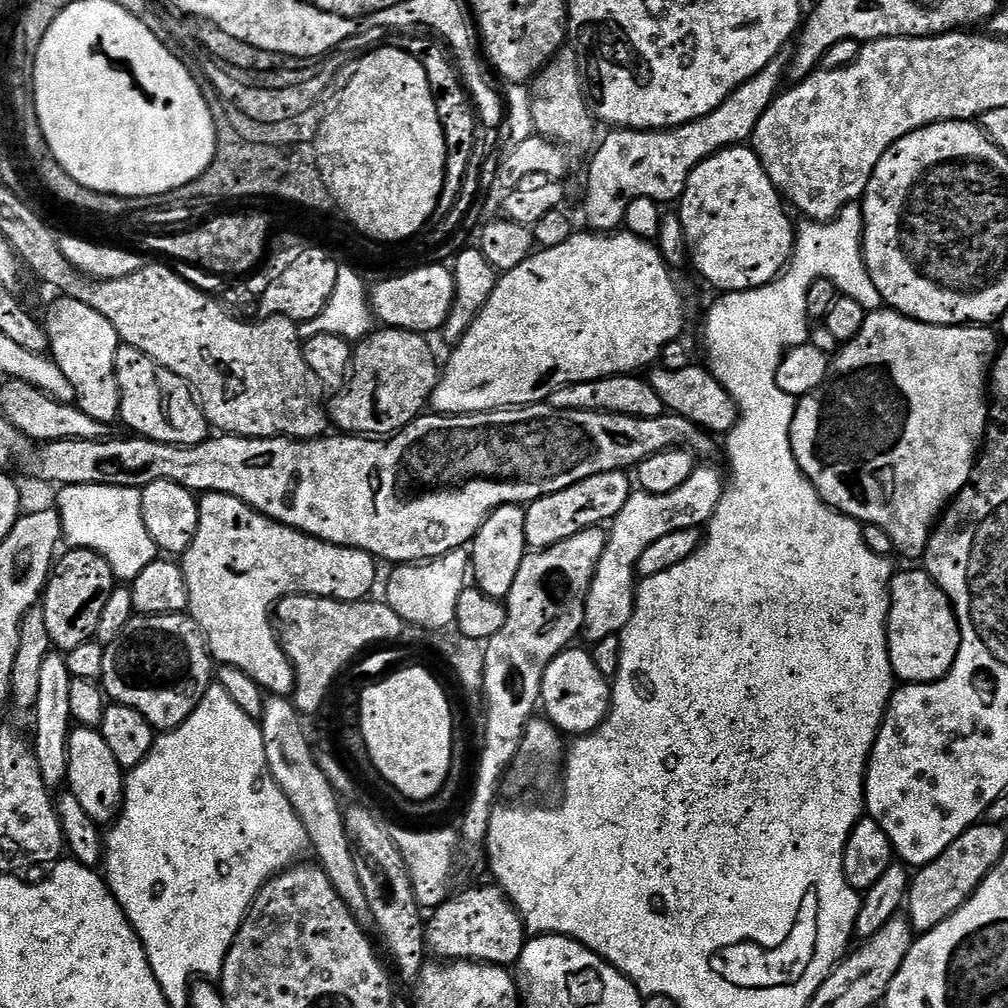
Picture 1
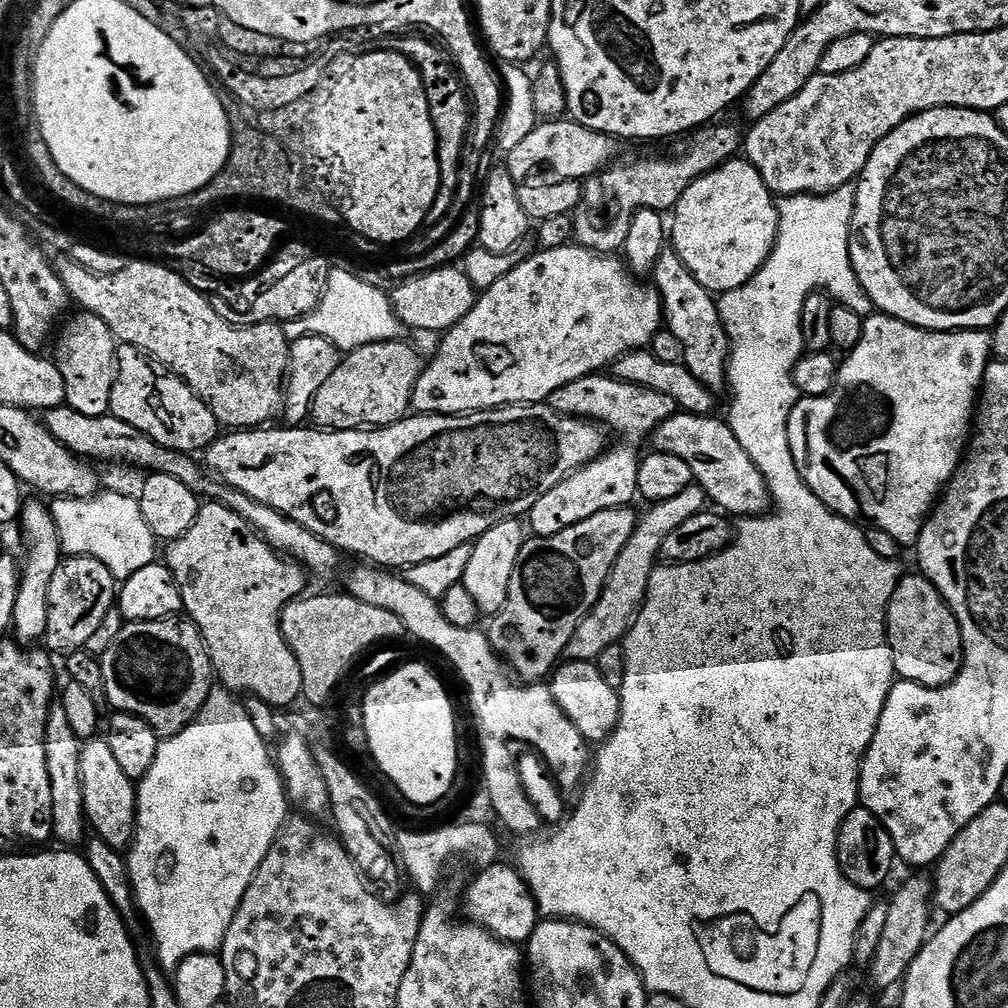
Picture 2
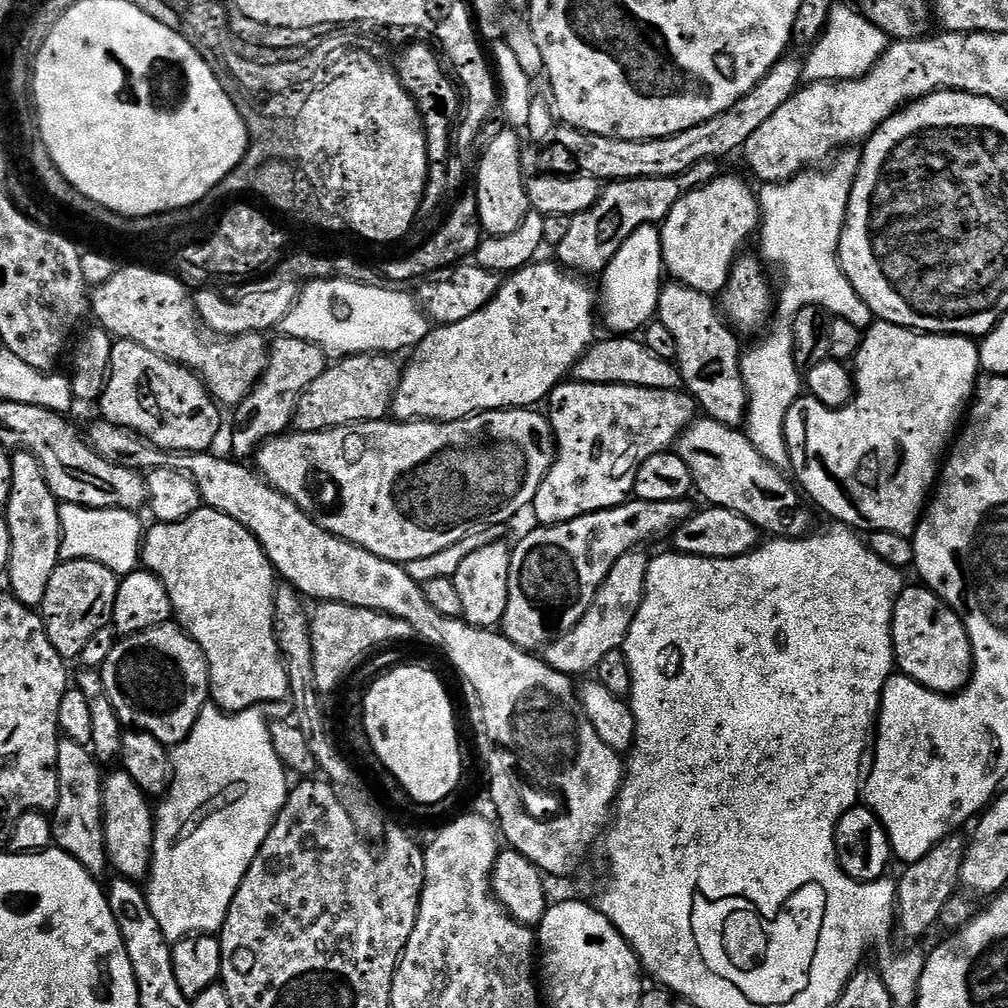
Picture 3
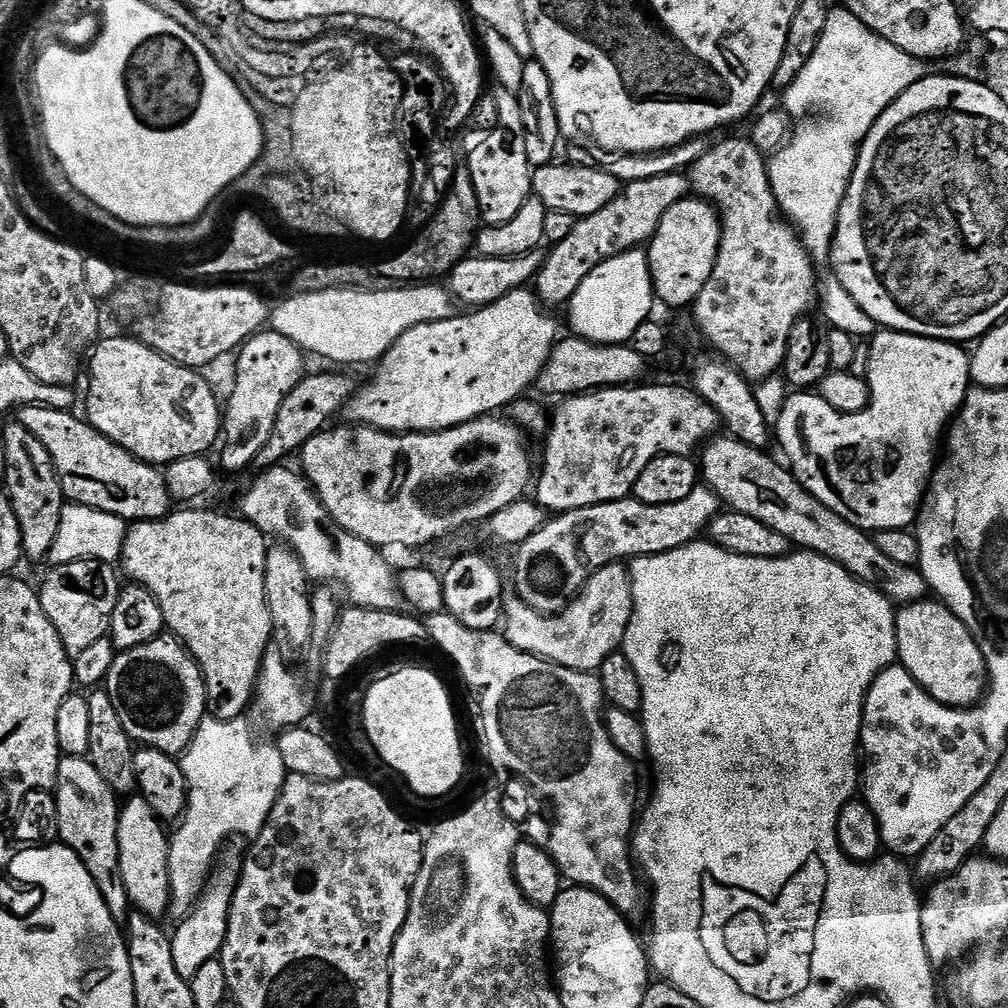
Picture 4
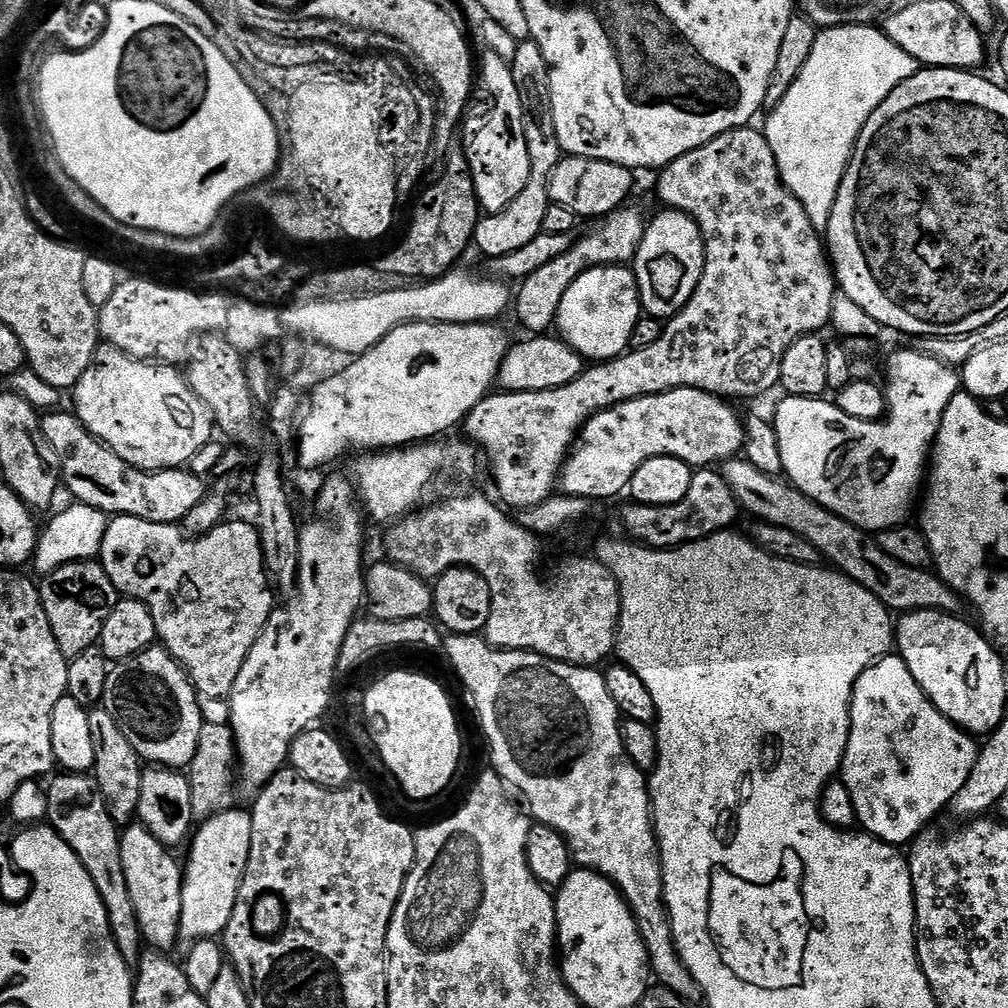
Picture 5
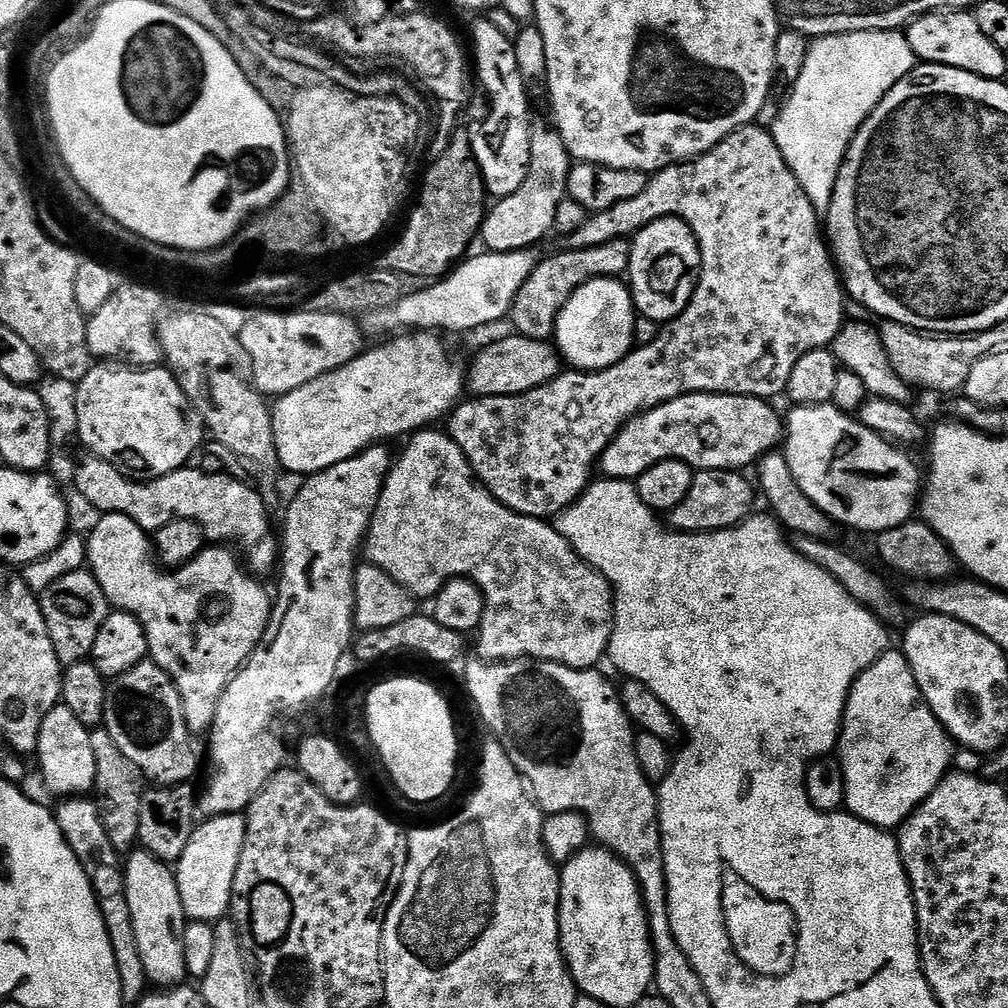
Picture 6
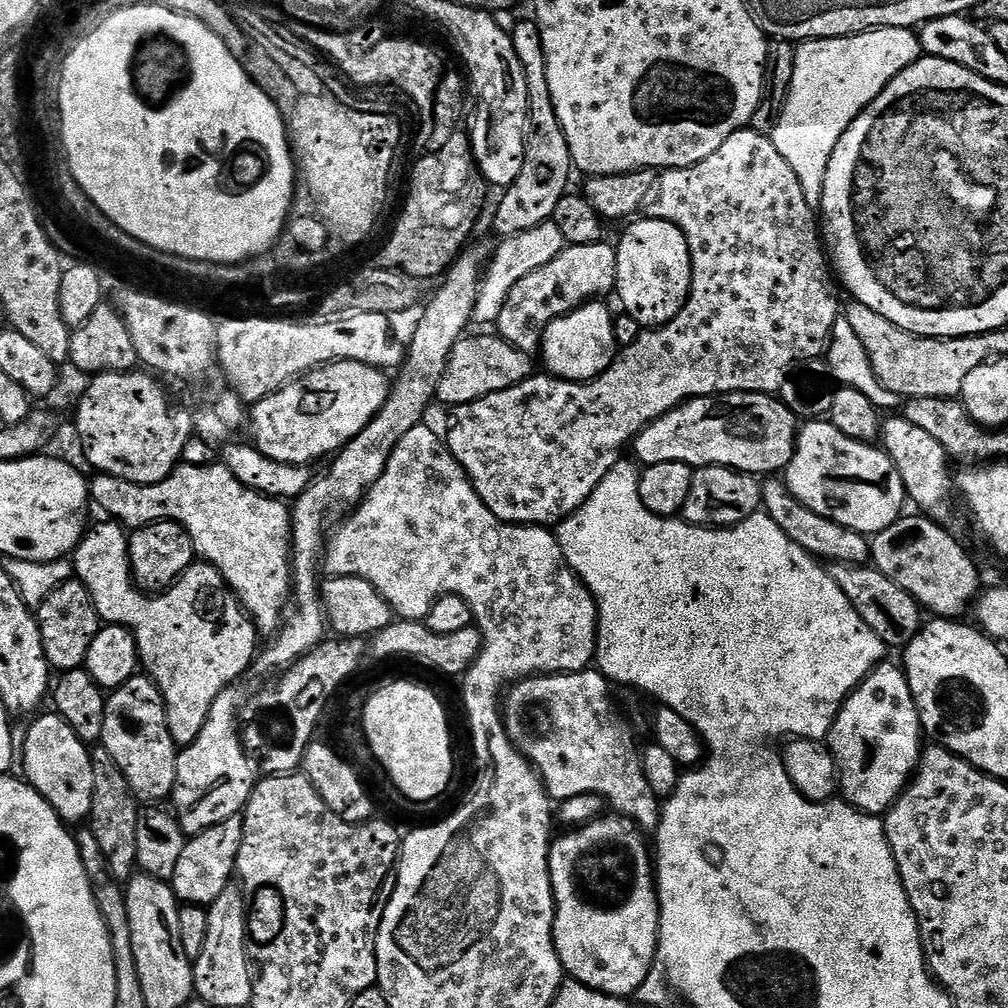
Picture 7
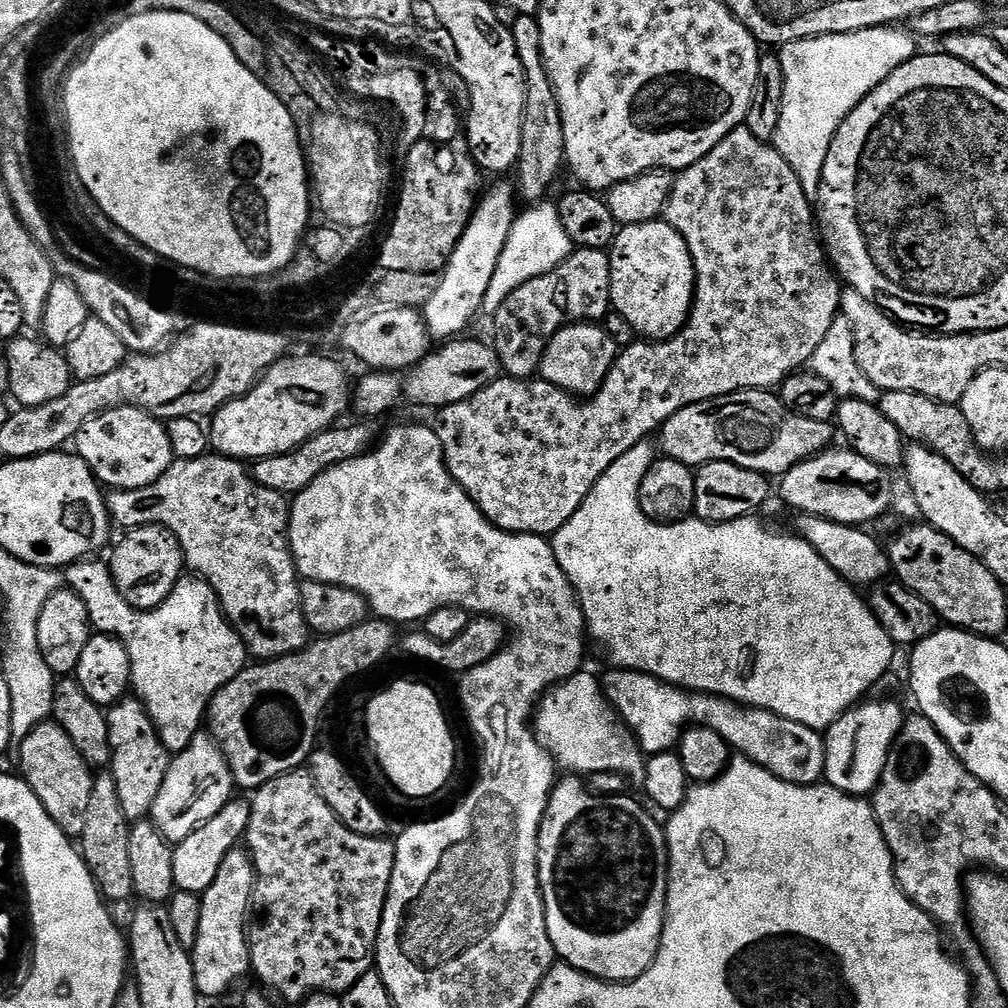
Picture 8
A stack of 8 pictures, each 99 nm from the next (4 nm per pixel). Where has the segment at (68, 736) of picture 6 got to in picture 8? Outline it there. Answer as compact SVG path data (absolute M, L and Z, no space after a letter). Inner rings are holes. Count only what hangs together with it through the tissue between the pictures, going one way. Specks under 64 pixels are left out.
M55 722L39 724L18 746L20 752L19 775L28 783L30 790L38 794L38 802L54 818L69 838L79 838L86 827L86 810L90 803L90 790L94 779L93 769L78 754L74 742L70 742L70 734L62 730Z

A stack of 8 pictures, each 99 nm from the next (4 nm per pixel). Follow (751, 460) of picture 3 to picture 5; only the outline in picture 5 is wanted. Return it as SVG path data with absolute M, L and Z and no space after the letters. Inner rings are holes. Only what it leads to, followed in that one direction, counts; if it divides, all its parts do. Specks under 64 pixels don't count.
M743 458L725 460L722 471L737 505L743 511L745 508L750 515L756 516L752 518L757 521L774 526L786 526L786 530L794 530L794 534L802 534L802 538L806 538L810 546L820 551L825 561L829 560L827 563L835 571L843 572L855 584L870 590L893 613L907 614L930 610L956 614L961 611L960 597L948 583L940 579L935 571L906 566L898 562L898 558L890 558L890 554L879 548L875 539L865 529L826 510L791 483L774 476L767 476L765 472L758 470L758 466Z

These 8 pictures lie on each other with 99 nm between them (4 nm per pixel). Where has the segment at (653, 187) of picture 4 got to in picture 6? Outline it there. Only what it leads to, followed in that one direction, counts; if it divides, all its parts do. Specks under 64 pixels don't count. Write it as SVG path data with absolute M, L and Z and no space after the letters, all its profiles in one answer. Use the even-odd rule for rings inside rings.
M615 240L606 242L602 246L594 246L590 250L560 250L557 256L548 256L537 263L536 268L522 282L522 290L512 303L510 321L517 333L531 340L553 339L556 330L558 314L566 306L568 299L586 282L601 278L620 278L627 273L632 246L628 240Z

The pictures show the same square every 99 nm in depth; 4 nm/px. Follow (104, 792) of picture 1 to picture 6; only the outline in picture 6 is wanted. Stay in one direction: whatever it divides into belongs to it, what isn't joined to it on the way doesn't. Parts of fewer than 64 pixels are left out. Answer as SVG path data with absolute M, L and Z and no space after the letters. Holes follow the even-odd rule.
M136 850L127 857L124 864L124 881L130 914L134 918L138 955L142 957L142 966L146 966L149 985L161 989L183 985L188 976L186 946L182 946L186 917L182 898L178 894L175 871L154 858L154 854Z

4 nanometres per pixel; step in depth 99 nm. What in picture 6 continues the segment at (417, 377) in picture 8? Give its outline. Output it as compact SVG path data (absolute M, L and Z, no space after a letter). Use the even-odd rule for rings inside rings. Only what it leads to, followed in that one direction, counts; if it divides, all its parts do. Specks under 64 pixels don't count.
M519 334L504 336L488 344L466 368L466 388L473 397L517 396L549 384L561 371L562 360L555 347L543 340L531 340Z

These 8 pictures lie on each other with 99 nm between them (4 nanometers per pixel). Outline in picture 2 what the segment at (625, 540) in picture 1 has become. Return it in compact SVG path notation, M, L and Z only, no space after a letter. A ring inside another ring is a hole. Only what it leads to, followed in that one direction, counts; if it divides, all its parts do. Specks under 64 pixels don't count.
M690 487L682 490L675 498L653 503L648 513L641 515L636 521L634 534L630 534L630 542L618 554L618 562L614 562L608 581L604 583L604 592L598 598L598 602L588 612L588 616L574 630L574 638L570 638L568 660L587 660L594 662L606 646L614 646L621 643L628 635L628 630L636 620L641 604L644 603L644 595L648 593L648 583L652 577L653 568L657 567L658 557L662 550L662 542L673 530L678 530L686 518L694 518L694 514L705 511L706 497L703 490L698 487Z

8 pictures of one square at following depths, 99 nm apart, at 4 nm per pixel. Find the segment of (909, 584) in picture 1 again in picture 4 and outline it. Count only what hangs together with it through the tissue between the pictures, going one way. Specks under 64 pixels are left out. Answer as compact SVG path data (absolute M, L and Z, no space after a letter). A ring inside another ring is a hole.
M925 598L916 604L903 605L896 613L896 651L902 667L939 704L971 708L984 699L988 687L984 655L968 626L952 613L947 603Z

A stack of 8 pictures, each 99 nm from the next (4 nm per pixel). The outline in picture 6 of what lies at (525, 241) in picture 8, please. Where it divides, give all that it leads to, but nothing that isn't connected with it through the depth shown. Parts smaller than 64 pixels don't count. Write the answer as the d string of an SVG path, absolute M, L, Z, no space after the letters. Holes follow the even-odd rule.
M532 250L523 252L490 252L481 251L481 256L475 254L469 255L467 259L456 265L447 276L437 279L436 284L425 286L419 292L410 294L406 298L398 301L393 308L383 308L377 312L367 313L368 320L367 331L372 332L392 332L397 330L440 330L436 328L445 328L448 332L472 332L475 328L484 328L487 324L496 324L500 319L507 317L512 311L512 303L522 290L522 282L530 278L530 274L536 268L538 263L537 253Z

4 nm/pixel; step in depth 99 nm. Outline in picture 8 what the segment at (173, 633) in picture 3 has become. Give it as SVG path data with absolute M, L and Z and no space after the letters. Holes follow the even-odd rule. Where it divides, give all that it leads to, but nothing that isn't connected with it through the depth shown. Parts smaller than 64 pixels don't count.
M125 695L123 700L107 709L110 726L110 771L118 786L118 802L122 802L122 814L129 822L151 817L154 798L166 778L170 754L146 710L146 706L135 695Z

